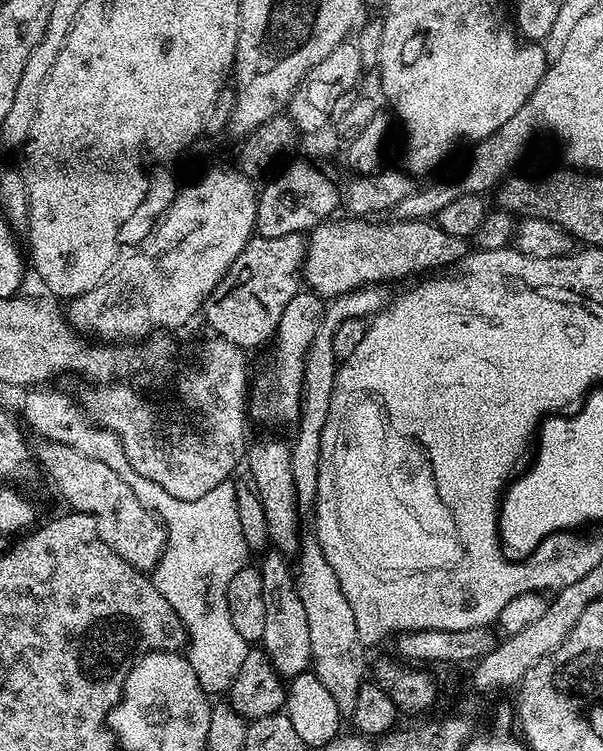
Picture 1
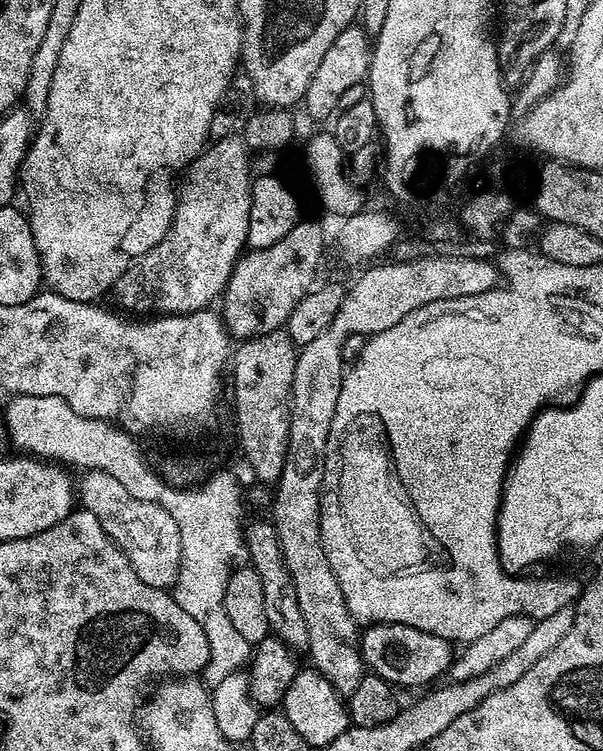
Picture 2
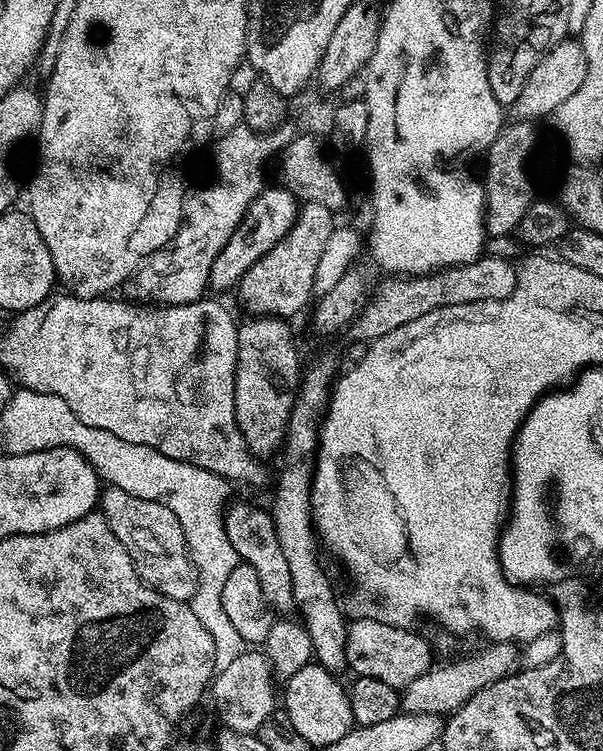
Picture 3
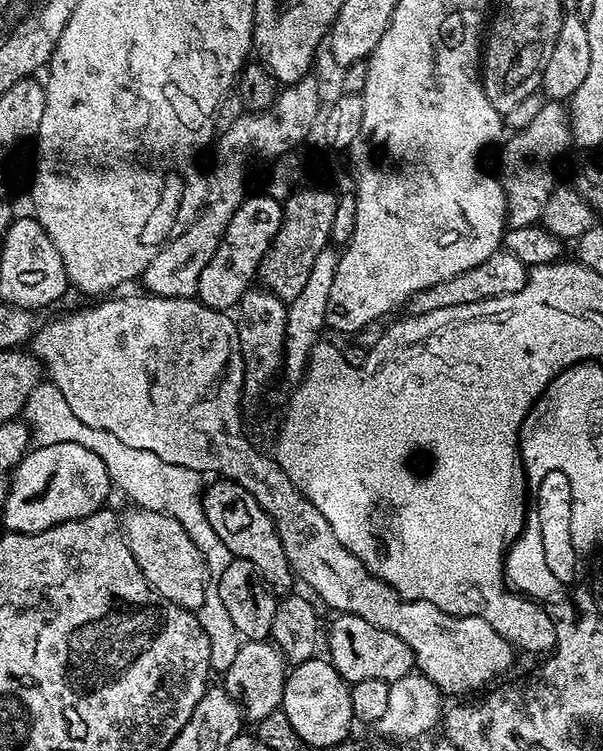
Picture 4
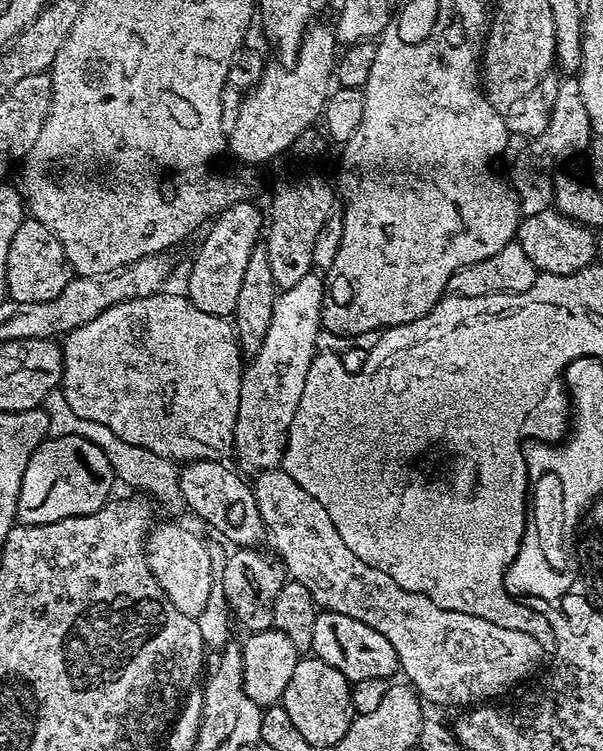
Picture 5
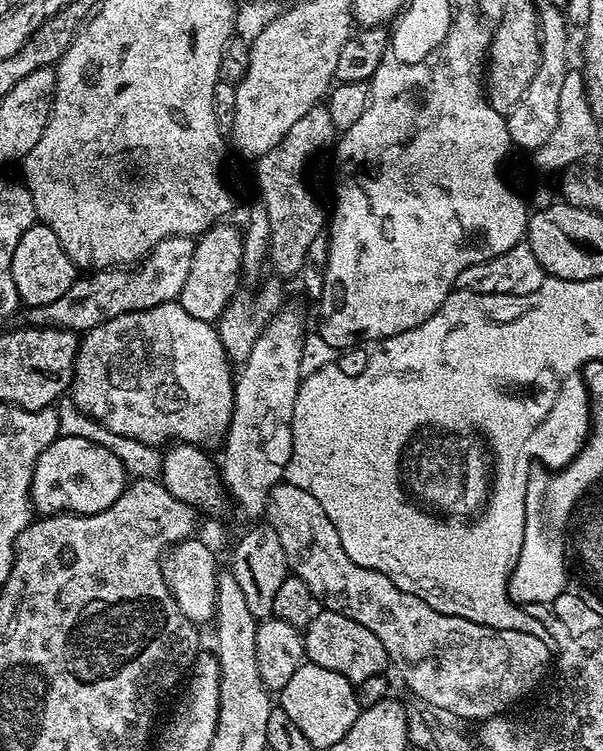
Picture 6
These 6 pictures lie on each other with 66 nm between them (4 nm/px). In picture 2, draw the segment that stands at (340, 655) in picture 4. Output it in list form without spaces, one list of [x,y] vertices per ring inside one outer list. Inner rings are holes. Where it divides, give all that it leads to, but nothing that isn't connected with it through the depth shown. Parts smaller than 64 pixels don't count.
[[[369,624],[360,632],[360,652],[374,675],[397,689],[420,688],[451,669],[454,659],[453,641],[426,630],[405,624]]]

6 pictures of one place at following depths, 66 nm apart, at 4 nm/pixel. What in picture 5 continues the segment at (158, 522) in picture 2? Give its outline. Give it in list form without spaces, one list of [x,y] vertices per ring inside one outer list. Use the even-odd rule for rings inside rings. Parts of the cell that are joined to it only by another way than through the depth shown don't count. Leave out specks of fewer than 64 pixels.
[[[157,523],[144,541],[144,553],[150,574],[154,574],[166,598],[170,598],[170,602],[174,602],[182,614],[200,616],[202,610],[206,610],[206,602],[210,602],[210,586],[214,582],[212,548],[204,545],[202,537],[195,536],[180,524]]]

